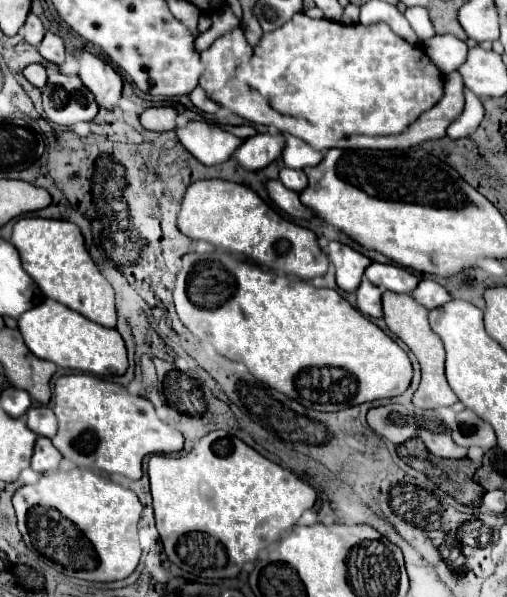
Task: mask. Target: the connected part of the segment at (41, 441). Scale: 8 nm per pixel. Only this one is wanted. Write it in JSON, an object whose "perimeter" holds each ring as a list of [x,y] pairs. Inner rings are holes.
{"perimeter":[[[39,437],[35,443],[35,451],[31,457],[31,467],[39,473],[47,473],[47,471],[55,471],[59,469],[61,463],[61,453],[57,453],[57,449],[53,447],[51,439],[47,437]]]}

